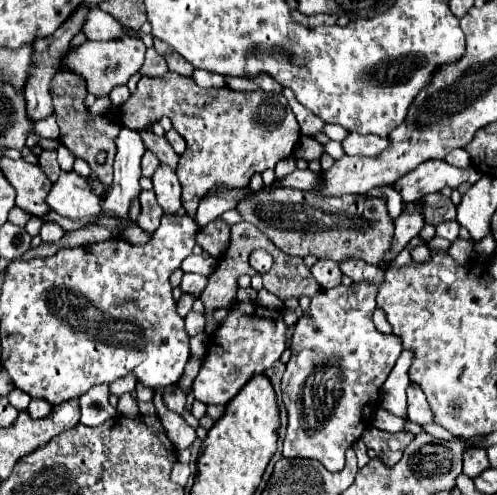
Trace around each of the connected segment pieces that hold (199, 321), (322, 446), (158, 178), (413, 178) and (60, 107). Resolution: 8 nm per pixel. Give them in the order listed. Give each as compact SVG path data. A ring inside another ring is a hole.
M191 310L187 316L185 316L185 328L187 328L187 334L189 336L197 336L199 332L205 330L205 316Z
M353 282L349 288L341 284L321 290L319 296L311 300L307 312L303 312L297 320L289 346L291 360L287 362L287 370L281 378L283 402L289 414L289 426L283 440L285 458L313 458L319 460L329 472L339 472L345 466L345 450L361 438L365 422L371 422L373 406L377 406L379 400L379 390L403 350L399 336L381 334L373 324L375 294L375 284L359 282Z
M159 164L151 180L153 180L153 192L163 212L175 214L181 208L181 186L177 174L171 168L167 168L167 164Z
M429 160L419 164L413 172L401 176L393 188L401 194L403 204L419 200L429 192L439 192L441 188L459 188L463 182L475 184L479 180L475 168L457 168L443 160Z
M59 70L53 76L53 80L51 80L51 98L53 98L57 124L61 126L61 138L59 138L61 144L67 146L75 154L75 158L83 158L89 164L89 168L97 174L97 180L101 184L109 186L111 180L113 180L113 166L111 164L113 164L113 156L115 156L115 136L121 130L121 122L115 116L109 116L109 114L103 114L103 116L97 116L97 118L89 118L87 116L87 108L83 106L85 96L87 96L85 82L77 74ZM101 150L107 152L107 162L103 166L95 164L95 156Z

